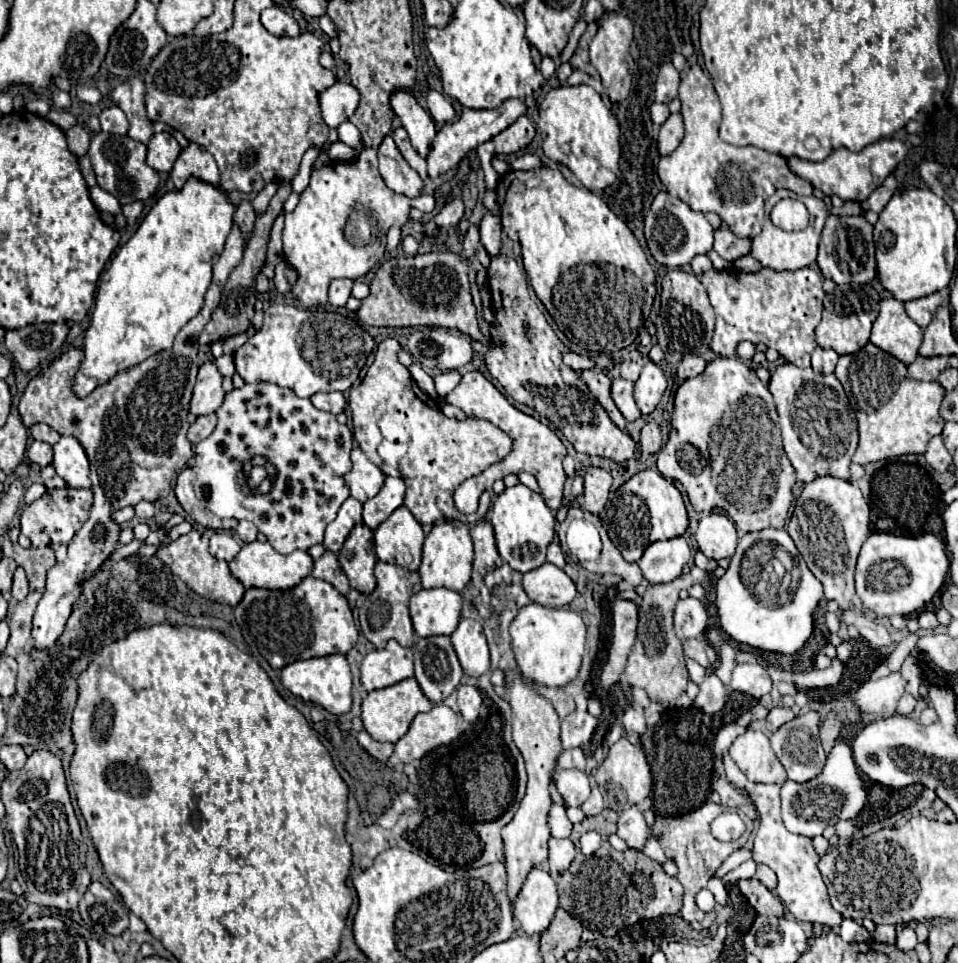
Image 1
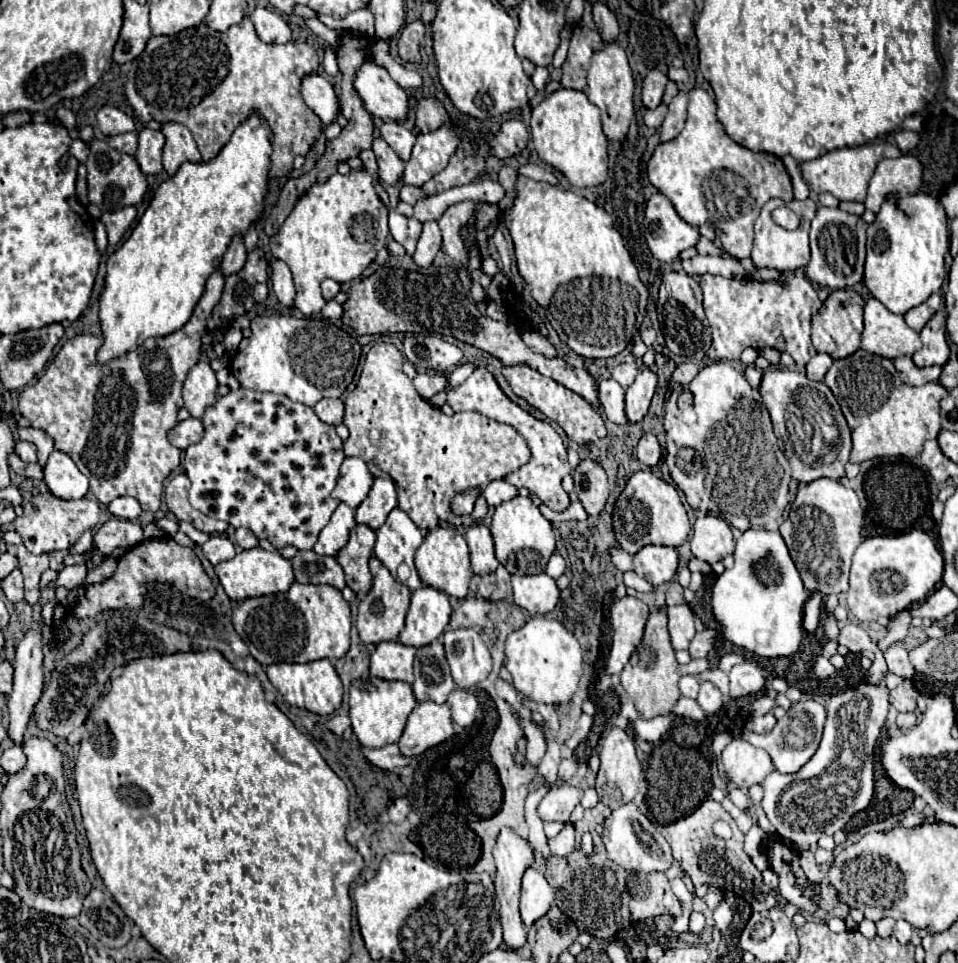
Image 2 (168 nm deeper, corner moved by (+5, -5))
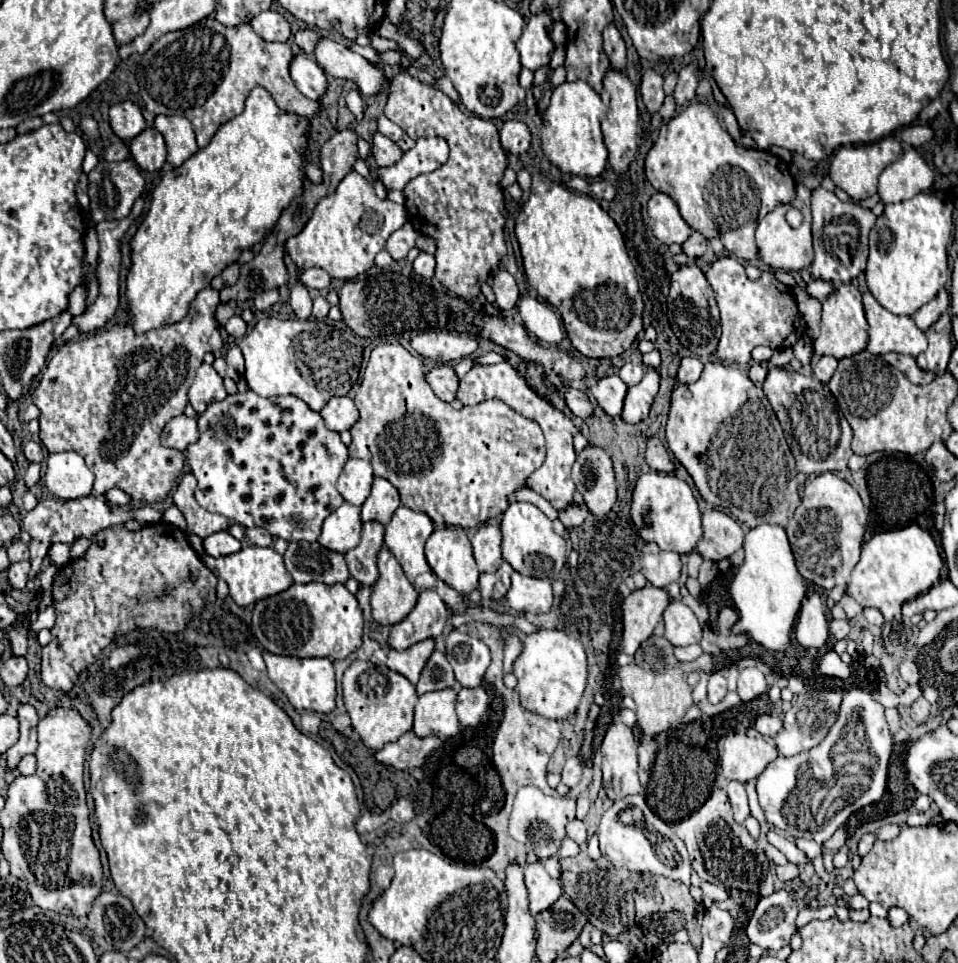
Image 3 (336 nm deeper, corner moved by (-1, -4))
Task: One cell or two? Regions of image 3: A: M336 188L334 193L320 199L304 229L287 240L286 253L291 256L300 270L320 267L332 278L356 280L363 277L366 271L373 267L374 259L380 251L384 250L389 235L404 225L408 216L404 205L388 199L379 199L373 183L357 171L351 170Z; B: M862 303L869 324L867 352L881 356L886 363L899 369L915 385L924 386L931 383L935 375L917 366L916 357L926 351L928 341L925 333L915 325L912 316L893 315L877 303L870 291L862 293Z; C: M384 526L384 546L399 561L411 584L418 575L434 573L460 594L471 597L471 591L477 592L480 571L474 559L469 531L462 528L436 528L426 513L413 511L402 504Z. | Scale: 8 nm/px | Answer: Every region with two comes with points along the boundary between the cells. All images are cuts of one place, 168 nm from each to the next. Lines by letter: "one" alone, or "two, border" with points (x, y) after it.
A: one
B: two, border (880, 355), (891, 351), (909, 354), (915, 358)
C: two, border (435, 527), (426, 539), (423, 547), (424, 557), (434, 572)

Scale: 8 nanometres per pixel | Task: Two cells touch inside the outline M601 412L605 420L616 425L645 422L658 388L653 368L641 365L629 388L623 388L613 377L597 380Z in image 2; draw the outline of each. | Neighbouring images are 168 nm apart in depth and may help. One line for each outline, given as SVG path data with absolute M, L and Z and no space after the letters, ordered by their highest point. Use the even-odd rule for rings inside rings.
M641 365L633 384L626 388L625 412L629 423L645 422L657 388L658 377L655 370Z
M613 377L597 380L597 383L601 412L605 420L616 425L628 424L625 412L626 388L619 385Z

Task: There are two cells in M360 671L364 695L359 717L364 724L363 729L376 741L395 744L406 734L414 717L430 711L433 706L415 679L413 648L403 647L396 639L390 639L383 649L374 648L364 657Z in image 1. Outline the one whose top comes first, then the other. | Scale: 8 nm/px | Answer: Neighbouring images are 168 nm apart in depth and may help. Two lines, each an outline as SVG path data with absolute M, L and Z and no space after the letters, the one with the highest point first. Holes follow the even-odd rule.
M390 639L383 649L374 648L364 657L360 671L362 693L415 677L413 648L403 647L396 639Z
M409 677L399 683L389 685L389 687L364 693L361 706L362 715L359 717L364 724L363 729L370 734L370 737L376 741L395 744L406 734L414 717L418 713L430 711L433 703L430 703L430 700L424 695L415 677Z

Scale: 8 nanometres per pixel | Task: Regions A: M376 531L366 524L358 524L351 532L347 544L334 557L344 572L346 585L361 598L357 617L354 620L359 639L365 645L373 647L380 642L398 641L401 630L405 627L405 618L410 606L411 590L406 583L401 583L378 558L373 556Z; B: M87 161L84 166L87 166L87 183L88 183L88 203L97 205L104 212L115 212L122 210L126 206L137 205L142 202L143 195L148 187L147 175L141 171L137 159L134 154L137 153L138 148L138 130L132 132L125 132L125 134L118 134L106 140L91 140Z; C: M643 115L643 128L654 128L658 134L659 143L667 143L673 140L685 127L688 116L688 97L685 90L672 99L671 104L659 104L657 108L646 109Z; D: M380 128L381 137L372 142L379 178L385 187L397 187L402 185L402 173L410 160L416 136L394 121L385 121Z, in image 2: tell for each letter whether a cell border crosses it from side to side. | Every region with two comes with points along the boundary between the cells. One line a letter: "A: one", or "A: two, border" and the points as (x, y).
A: two, border (372, 555), (367, 562), (371, 574), (371, 584), (366, 594), (361, 598)
B: two, border (108, 139), (108, 143), (112, 147), (133, 156)
C: two, border (668, 105), (667, 111), (656, 132)
D: two, border (381, 136), (393, 150), (406, 162)

